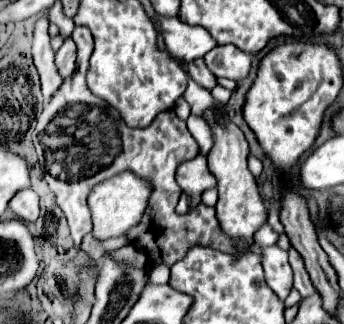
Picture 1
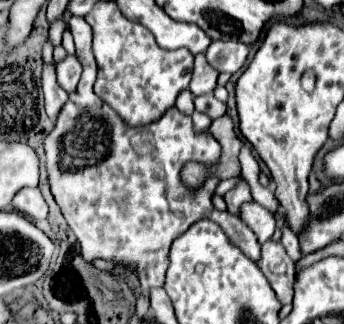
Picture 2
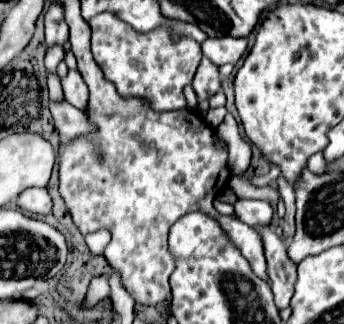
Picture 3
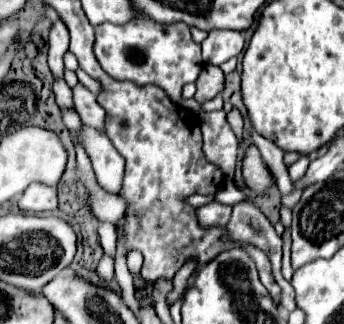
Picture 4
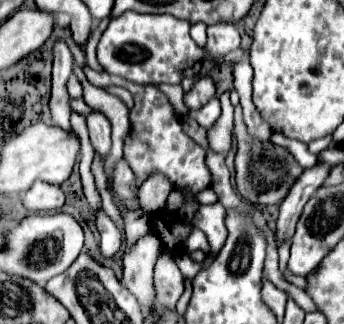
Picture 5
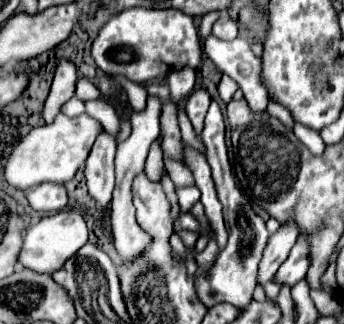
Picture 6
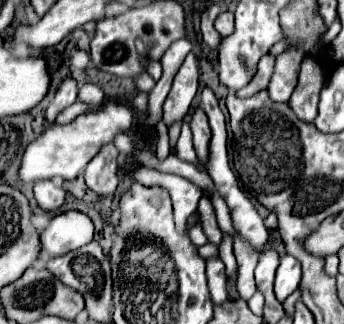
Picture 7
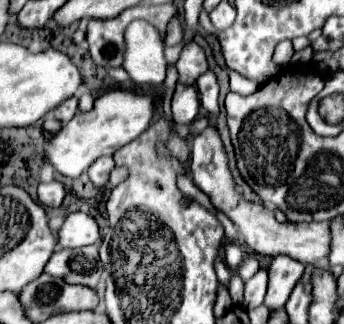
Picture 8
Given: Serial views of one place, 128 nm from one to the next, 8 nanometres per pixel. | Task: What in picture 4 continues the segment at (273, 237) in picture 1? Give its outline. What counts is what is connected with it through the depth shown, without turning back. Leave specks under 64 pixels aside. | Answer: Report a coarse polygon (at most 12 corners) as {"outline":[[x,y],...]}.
{"outline":[[232,180],[218,188],[214,200],[236,204],[246,200]]}

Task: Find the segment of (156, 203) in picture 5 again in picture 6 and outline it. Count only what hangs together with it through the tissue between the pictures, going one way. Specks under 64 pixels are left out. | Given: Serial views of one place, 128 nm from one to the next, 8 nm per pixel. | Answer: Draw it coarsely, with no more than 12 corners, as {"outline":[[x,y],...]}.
{"outline":[[156,138],[146,158],[146,176],[160,182],[162,138]]}

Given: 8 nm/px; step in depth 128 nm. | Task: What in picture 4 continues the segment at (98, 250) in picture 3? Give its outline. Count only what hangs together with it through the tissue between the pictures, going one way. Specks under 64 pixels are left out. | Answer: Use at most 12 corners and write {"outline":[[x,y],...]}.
{"outline":[[76,146],[78,176],[98,220],[126,214],[122,196],[104,192],[84,146]]}

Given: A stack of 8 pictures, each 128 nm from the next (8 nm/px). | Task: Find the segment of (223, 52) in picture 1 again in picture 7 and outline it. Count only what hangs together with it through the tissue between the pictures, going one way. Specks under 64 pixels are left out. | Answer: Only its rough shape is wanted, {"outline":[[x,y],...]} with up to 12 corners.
{"outline":[[220,12],[214,28],[220,36],[234,32],[234,12]]}

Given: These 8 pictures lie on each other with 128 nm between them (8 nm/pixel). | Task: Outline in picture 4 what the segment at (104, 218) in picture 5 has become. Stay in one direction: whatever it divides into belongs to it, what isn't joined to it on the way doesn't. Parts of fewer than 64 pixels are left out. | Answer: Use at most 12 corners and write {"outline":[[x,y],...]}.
{"outline":[[100,258],[96,270],[106,282],[114,278],[114,258]]}

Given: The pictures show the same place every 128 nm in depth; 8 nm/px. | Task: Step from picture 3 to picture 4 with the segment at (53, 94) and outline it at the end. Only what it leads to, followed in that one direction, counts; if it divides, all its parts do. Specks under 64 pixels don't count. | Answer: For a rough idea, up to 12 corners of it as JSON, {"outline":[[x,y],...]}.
{"outline":[[61,110],[64,125],[80,130],[82,122],[75,110]]}

